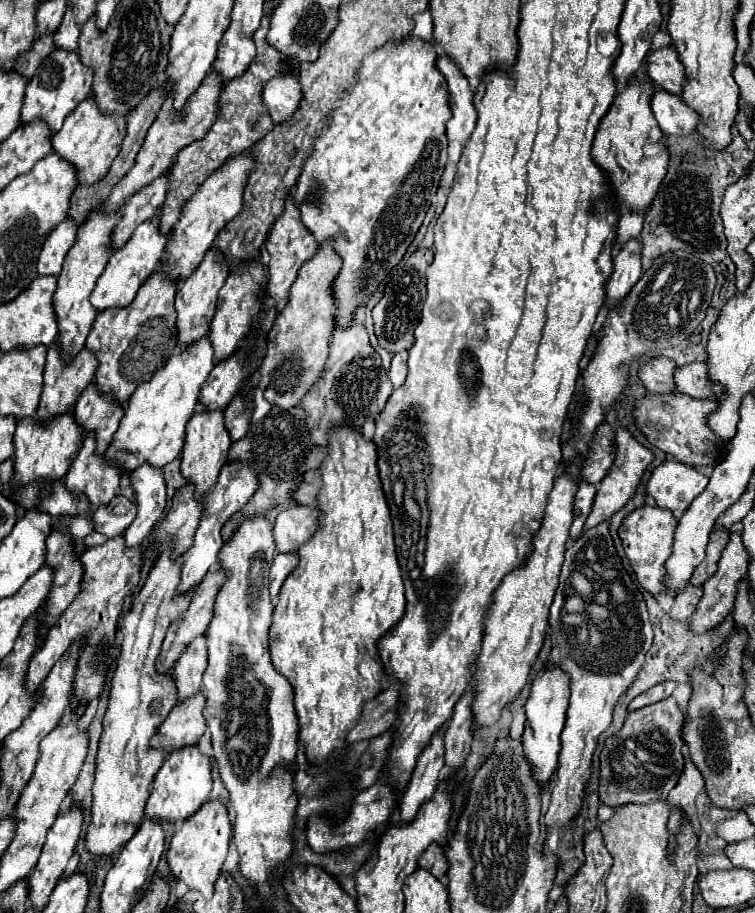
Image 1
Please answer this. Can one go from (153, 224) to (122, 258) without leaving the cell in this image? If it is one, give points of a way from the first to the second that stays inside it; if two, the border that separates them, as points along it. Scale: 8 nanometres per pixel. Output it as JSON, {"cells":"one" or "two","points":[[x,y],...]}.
{"cells":"one","points":[[141,243]]}

